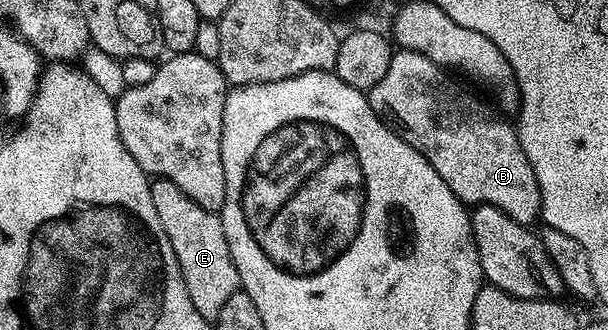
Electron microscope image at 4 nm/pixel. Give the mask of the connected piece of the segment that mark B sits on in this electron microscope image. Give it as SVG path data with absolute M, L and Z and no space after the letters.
M399 50L392 55L389 70L381 82L366 93L366 98L388 128L393 128L402 140L409 142L409 146L416 148L427 159L437 174L441 174L445 186L457 194L461 203L468 206L492 204L497 206L497 210L509 214L513 222L534 225L533 222L541 216L541 186L537 186L537 174L533 173L525 150L521 150L516 125L512 121L510 124L506 115L500 114L494 107L491 109L473 93L466 92L454 78L425 54Z

